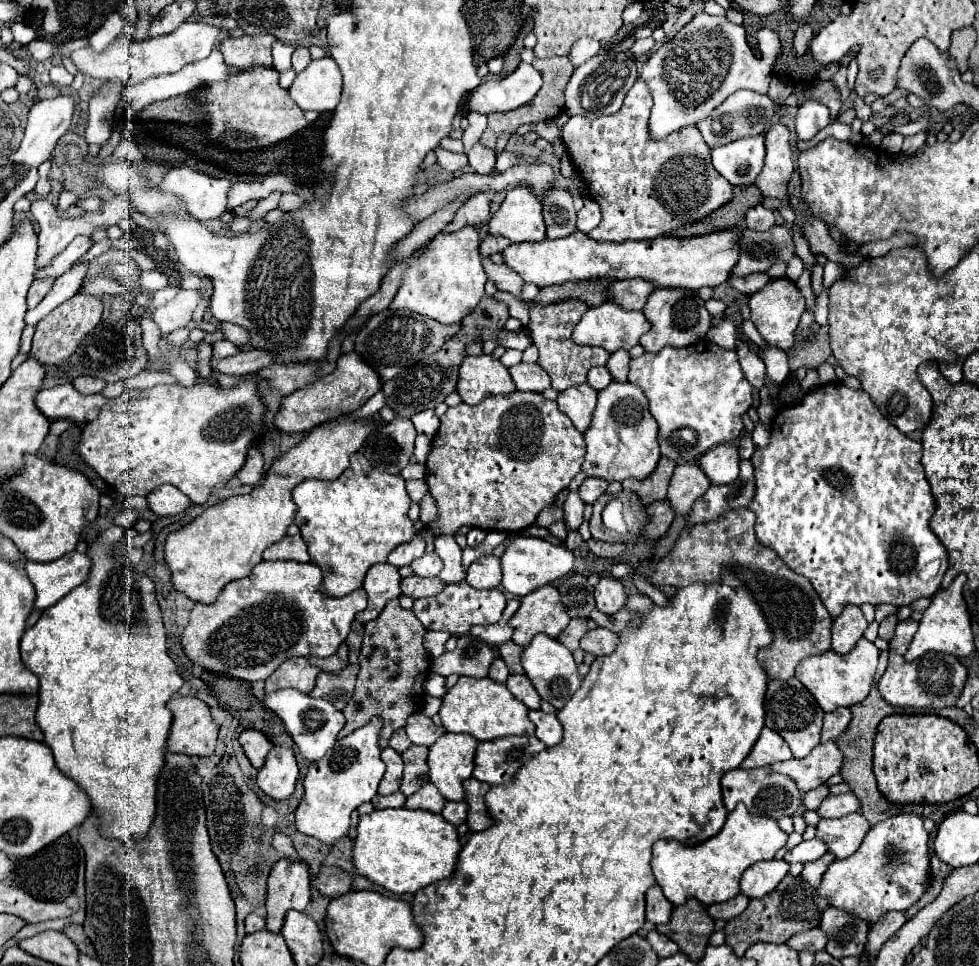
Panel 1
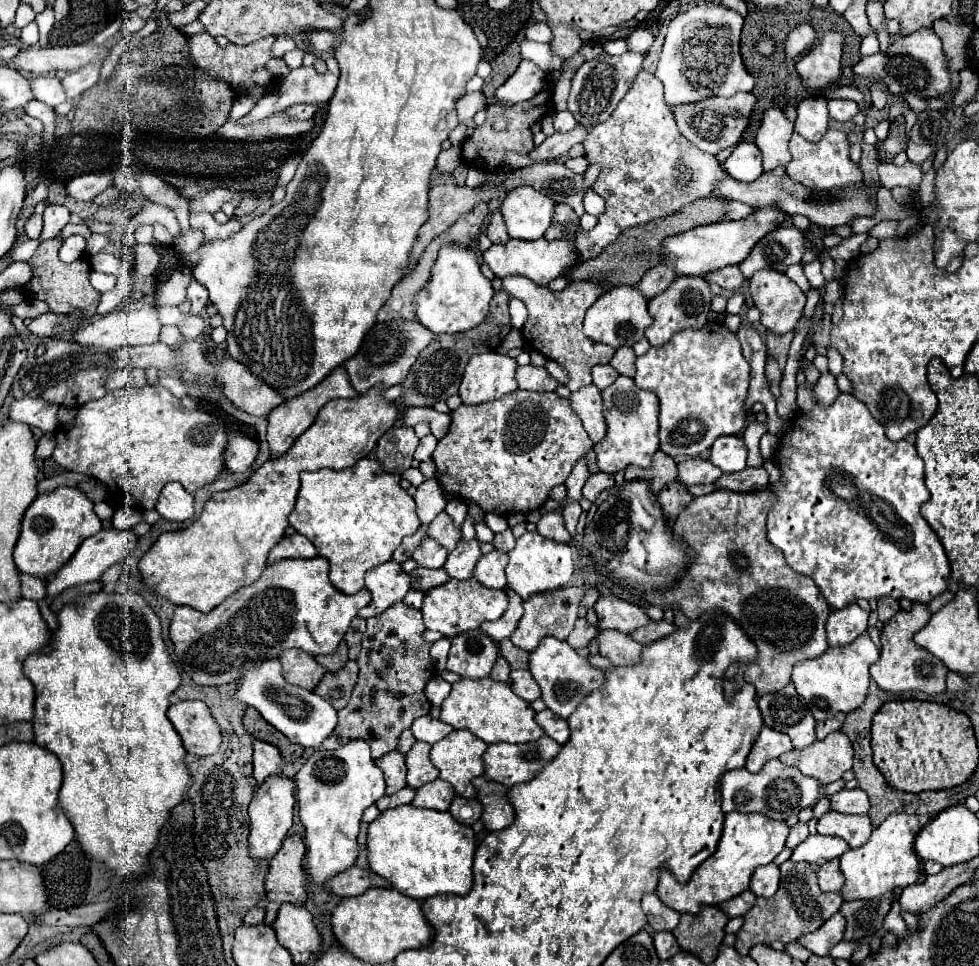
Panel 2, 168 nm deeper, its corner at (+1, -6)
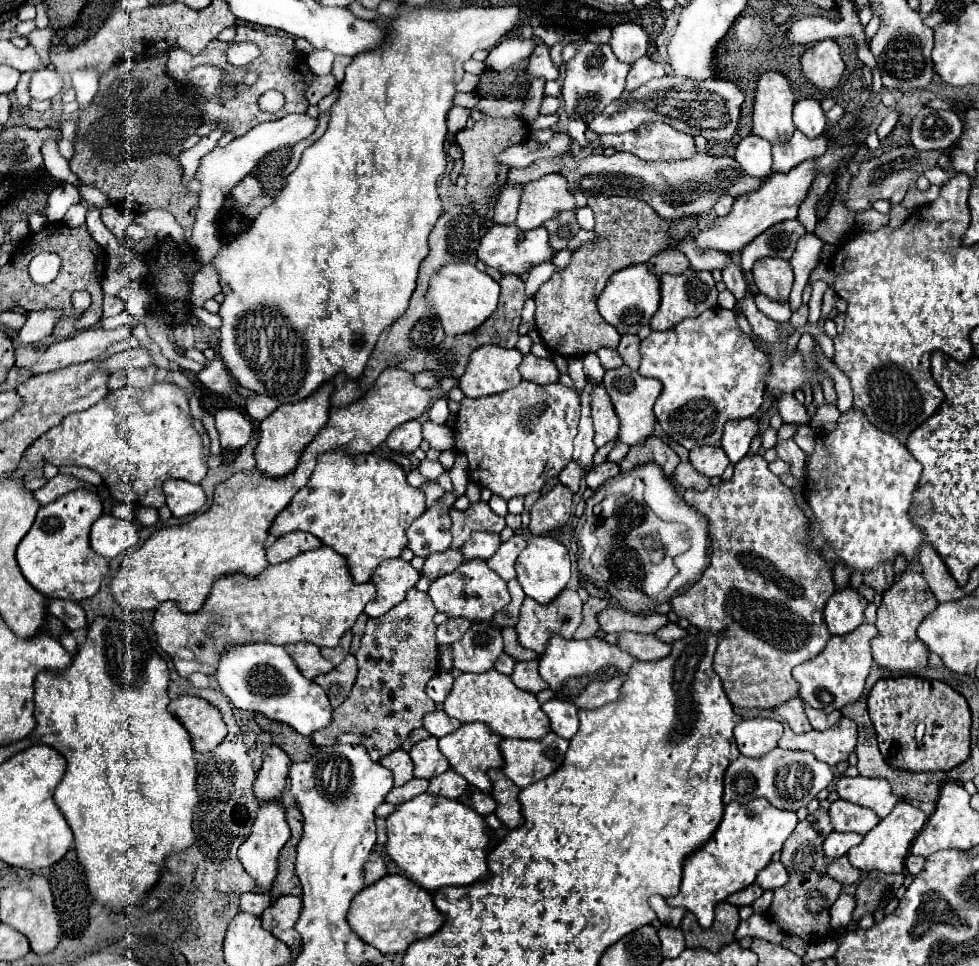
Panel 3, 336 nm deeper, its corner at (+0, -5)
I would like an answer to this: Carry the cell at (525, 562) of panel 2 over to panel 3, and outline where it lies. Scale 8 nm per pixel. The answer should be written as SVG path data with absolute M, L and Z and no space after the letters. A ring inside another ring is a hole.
M526 535L526 549L518 555L516 561L516 579L522 585L524 593L538 603L550 603L564 591L568 579L570 579L570 555L568 549L558 543L552 537L542 537L542 535Z

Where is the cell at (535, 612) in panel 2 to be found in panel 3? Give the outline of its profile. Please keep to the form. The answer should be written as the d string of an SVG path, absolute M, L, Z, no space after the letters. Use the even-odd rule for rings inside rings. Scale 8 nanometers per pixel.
M564 589L554 601L550 601L546 605L538 603L536 599L526 597L524 605L522 605L522 611L520 611L520 621L516 623L516 631L518 631L520 645L524 645L526 649L532 649L538 655L542 655L546 651L548 639L552 635L562 635L564 639L572 639L580 621L582 621L582 601L580 601L576 591Z

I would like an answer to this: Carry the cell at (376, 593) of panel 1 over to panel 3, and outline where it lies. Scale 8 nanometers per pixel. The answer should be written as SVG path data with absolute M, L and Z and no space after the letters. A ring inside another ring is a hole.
M404 559L382 561L376 573L372 575L372 583L378 589L378 595L374 601L366 605L364 613L368 617L384 615L406 597L406 593L416 585L418 579L420 579L420 573Z

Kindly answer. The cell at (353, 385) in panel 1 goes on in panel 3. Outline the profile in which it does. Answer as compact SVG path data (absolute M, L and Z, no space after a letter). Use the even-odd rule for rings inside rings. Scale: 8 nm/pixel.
M324 383L316 393L312 393L300 403L278 405L276 411L260 423L260 437L254 449L258 471L262 471L266 477L284 477L296 469L306 445L326 425L330 409L330 393L332 393L332 383Z

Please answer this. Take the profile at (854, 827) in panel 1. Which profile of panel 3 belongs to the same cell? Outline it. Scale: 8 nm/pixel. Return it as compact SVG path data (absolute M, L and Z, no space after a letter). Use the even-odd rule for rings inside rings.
M836 799L830 805L830 819L834 831L856 831L862 835L868 833L880 821L880 817L872 809L844 799Z

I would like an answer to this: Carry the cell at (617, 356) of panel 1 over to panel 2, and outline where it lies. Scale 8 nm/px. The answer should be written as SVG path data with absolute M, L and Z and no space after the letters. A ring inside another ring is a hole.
M619 348L615 352L615 356L611 358L611 366L621 374L621 376L627 376L627 378L633 378L635 376L635 354L633 354L633 348Z

